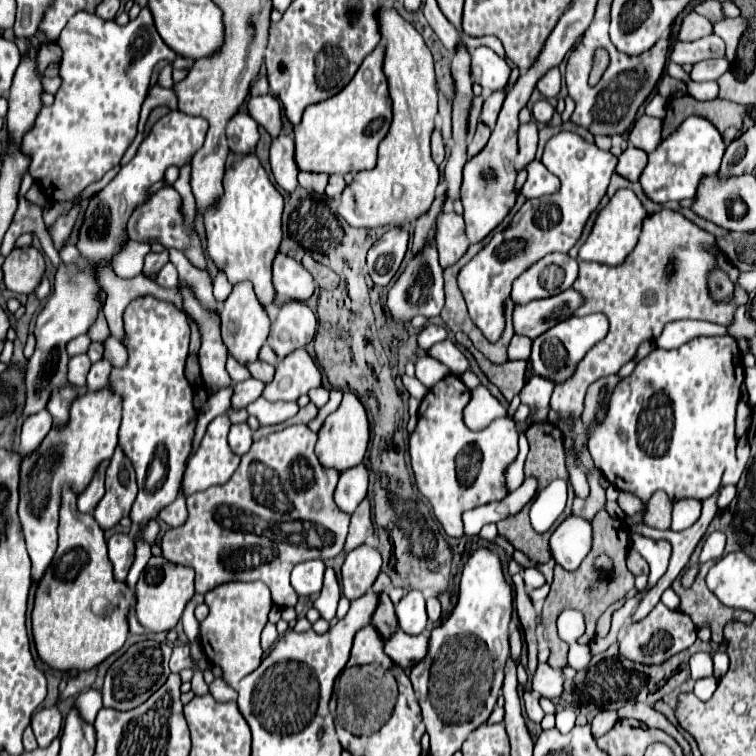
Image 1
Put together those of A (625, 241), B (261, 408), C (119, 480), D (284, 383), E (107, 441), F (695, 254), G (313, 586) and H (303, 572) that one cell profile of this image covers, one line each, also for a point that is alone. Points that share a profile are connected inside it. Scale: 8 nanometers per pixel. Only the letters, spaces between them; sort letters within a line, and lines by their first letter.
A
B
C
D
E
F
G H

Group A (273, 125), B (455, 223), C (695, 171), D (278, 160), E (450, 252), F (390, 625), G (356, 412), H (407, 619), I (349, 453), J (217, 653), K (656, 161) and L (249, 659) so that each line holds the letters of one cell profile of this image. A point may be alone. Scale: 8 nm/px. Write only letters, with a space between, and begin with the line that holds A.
A
B E
C K
D
F
G I
H
J L

